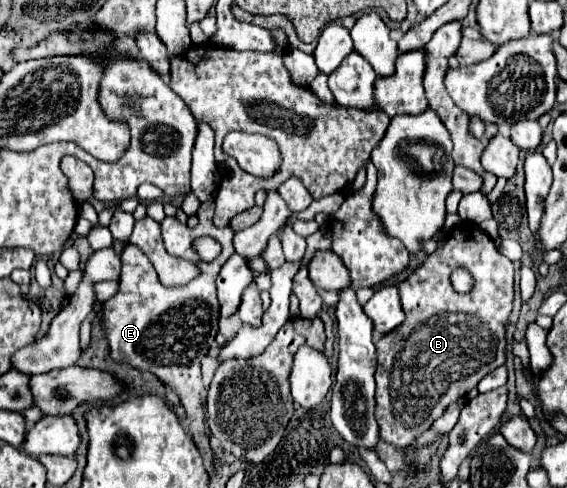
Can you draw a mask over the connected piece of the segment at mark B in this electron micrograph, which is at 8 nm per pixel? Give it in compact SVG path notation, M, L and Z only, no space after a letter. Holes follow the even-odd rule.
M463 222L449 232L445 244L427 256L411 276L395 284L401 294L405 320L375 342L375 420L379 424L379 434L387 444L395 448L411 446L423 432L431 428L431 424L445 412L449 404L463 398L485 374L505 364L505 324L513 304L513 278L513 262L497 250L489 234L485 234L477 224ZM459 266L469 270L473 276L473 288L465 294L457 292L451 284L451 272Z

